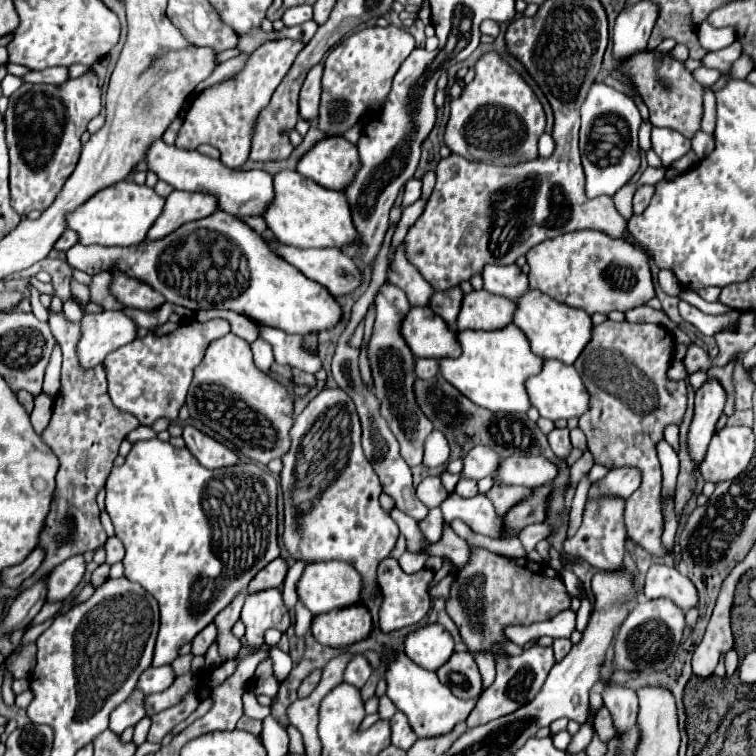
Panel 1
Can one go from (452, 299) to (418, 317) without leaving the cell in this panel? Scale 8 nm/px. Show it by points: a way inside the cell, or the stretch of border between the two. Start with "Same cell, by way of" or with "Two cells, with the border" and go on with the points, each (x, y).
Two cells, with the border (429, 307), (437, 316), (441, 316), (449, 326), (455, 328)

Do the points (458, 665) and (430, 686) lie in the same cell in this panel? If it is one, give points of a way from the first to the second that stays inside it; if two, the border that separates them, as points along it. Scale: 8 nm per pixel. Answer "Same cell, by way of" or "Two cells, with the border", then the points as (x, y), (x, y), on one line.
Two cells, with the border (436, 671), (439, 680), (443, 684), (445, 684), (445, 686), (448, 686), (451, 689), (452, 695), (455, 695), (462, 701), (475, 700)

